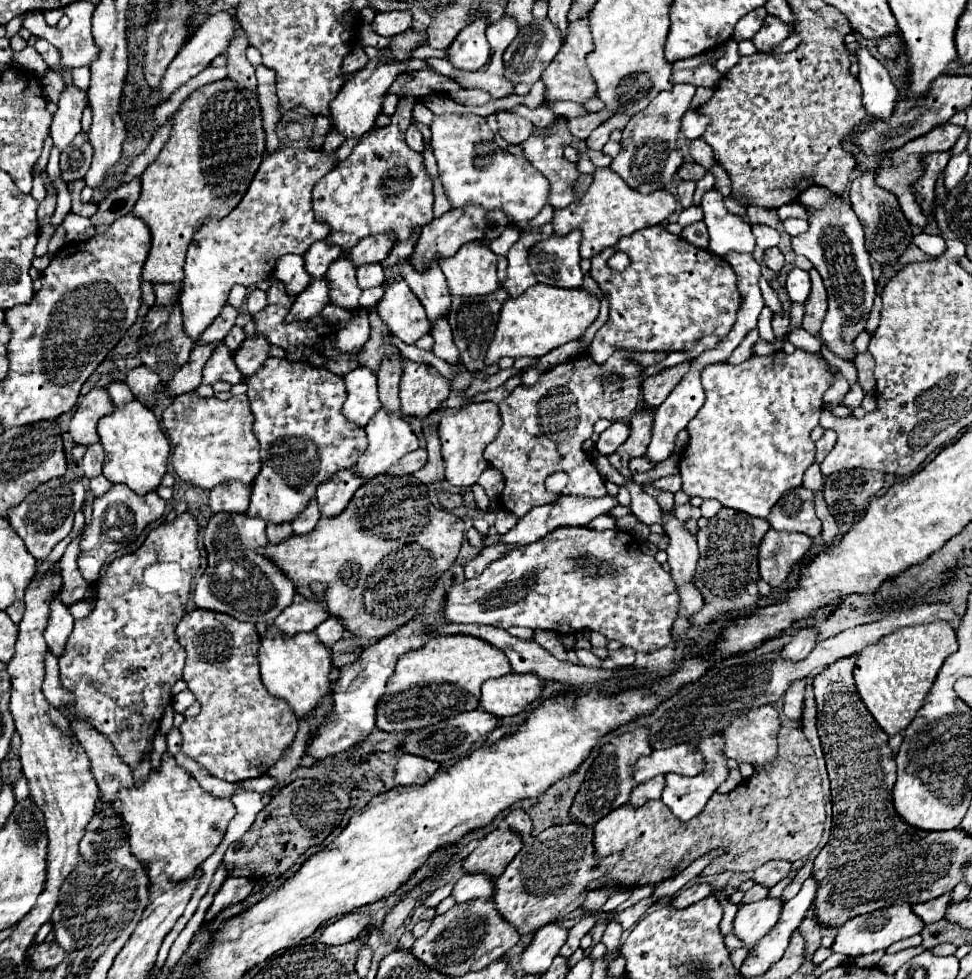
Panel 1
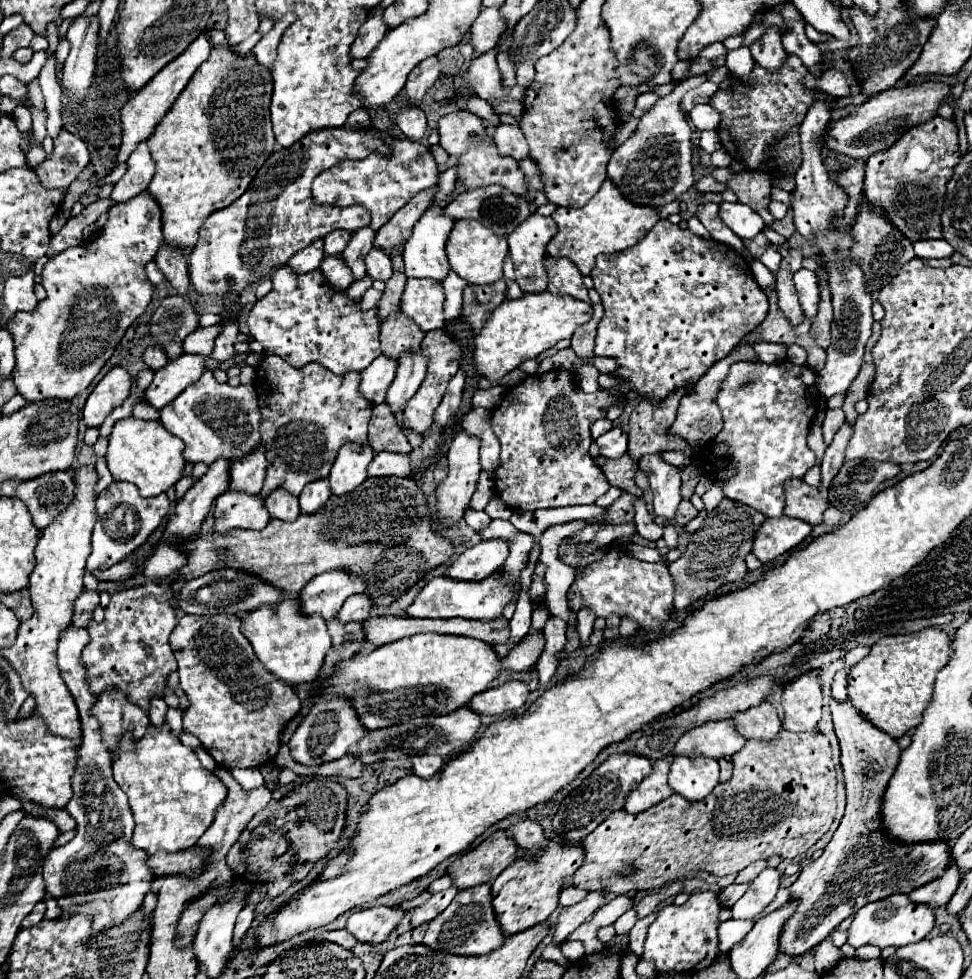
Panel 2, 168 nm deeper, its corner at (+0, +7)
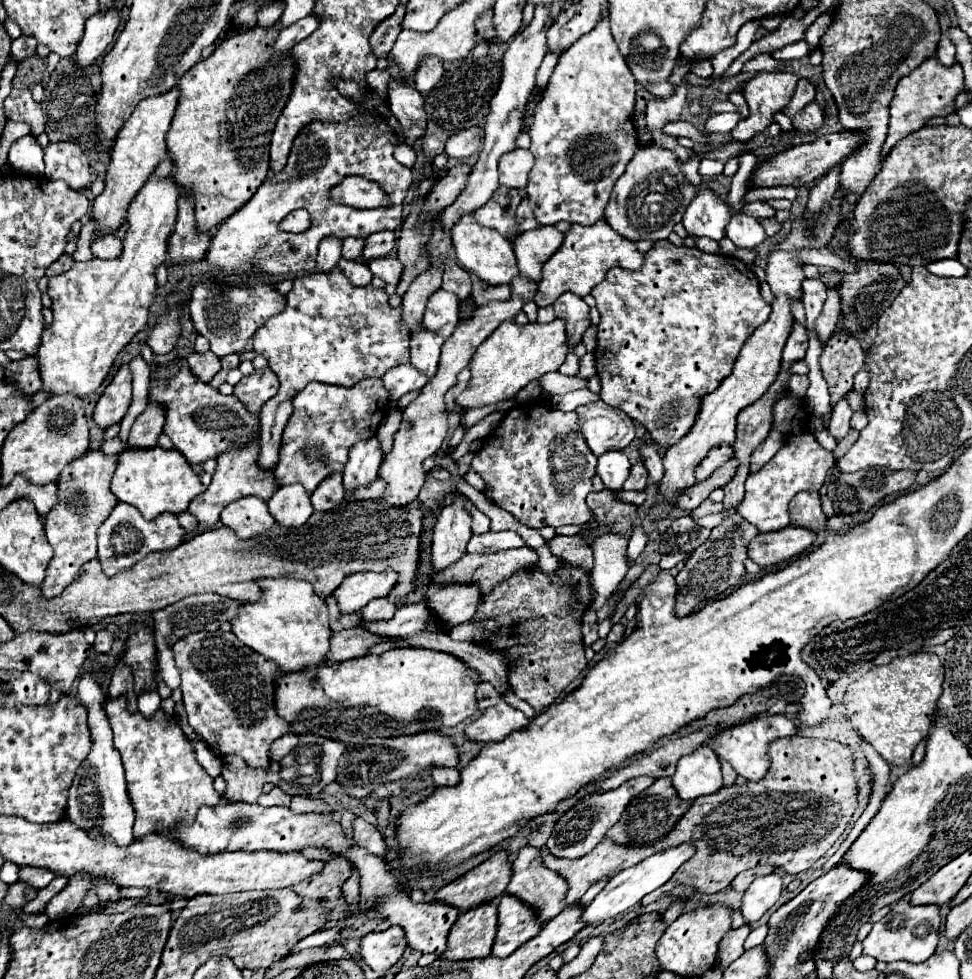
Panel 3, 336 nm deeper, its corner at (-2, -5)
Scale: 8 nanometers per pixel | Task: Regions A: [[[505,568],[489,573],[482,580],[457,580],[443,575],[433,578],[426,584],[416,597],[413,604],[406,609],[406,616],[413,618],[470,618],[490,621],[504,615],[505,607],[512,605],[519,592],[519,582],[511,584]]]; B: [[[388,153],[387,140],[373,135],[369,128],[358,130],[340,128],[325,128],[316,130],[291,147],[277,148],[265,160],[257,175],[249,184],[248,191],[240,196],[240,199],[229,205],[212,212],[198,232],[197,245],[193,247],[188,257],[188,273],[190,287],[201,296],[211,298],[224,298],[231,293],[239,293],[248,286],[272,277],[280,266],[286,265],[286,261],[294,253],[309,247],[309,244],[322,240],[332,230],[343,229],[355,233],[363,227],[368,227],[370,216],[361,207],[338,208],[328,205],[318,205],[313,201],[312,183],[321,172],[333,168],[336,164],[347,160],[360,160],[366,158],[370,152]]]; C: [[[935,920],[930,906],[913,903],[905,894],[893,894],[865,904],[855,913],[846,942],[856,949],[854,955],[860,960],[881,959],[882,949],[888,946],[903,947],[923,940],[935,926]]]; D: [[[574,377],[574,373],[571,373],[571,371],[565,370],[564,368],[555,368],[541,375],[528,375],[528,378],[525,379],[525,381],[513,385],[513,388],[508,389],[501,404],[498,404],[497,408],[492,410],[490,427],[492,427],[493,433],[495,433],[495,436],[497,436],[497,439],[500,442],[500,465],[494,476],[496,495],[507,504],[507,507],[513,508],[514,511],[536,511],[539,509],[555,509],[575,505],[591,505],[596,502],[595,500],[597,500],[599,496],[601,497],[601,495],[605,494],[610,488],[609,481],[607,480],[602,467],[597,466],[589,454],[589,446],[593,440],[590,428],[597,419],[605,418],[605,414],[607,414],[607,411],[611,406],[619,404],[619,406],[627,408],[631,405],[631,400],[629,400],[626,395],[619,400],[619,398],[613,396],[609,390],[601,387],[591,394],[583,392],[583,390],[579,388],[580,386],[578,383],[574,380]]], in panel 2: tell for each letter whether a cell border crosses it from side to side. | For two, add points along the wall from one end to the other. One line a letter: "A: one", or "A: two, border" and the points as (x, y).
A: one
B: one
C: two, border (882, 948), (878, 945), (866, 944), (860, 945), (856, 949)
D: one

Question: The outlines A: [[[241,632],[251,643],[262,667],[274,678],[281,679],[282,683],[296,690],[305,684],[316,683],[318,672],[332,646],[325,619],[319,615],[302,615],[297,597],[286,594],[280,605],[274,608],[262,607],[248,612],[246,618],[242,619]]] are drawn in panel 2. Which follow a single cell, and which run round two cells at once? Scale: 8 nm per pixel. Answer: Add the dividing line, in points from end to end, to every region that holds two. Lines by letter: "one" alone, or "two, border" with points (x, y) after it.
A: one

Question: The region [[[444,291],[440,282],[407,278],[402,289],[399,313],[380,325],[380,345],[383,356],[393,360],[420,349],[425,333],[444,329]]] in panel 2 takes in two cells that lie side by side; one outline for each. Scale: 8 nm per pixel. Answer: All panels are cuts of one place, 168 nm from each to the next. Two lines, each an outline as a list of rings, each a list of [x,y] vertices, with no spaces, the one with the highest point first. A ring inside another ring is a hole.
[[[407,278],[399,311],[424,333],[444,329],[444,291],[440,282]]]
[[[399,311],[380,325],[380,345],[383,356],[393,360],[420,349],[425,333],[410,318]]]

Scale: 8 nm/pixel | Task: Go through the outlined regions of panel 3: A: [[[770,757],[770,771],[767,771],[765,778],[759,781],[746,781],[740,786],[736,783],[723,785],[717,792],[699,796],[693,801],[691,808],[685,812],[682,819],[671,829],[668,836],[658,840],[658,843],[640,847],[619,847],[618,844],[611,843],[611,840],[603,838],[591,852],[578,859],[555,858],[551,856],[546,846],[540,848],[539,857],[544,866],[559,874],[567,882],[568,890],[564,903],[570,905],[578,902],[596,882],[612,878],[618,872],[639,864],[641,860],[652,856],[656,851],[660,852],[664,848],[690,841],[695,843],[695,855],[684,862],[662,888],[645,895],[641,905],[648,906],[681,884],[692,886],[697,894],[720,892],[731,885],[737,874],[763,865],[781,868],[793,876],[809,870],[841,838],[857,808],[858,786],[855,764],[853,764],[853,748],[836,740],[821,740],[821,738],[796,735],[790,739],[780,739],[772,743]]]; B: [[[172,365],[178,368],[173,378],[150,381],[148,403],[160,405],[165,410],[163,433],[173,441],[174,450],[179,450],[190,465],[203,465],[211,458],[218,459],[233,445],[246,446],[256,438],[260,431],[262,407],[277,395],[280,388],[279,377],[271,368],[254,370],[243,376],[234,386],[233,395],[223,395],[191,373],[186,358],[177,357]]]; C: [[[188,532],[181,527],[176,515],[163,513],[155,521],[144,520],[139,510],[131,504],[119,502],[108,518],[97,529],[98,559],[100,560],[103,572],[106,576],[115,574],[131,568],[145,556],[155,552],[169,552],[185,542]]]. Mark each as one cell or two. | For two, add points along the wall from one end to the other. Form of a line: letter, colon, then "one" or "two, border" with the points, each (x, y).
A: one
B: two, border (233, 394), (240, 403), (259, 419)
C: one

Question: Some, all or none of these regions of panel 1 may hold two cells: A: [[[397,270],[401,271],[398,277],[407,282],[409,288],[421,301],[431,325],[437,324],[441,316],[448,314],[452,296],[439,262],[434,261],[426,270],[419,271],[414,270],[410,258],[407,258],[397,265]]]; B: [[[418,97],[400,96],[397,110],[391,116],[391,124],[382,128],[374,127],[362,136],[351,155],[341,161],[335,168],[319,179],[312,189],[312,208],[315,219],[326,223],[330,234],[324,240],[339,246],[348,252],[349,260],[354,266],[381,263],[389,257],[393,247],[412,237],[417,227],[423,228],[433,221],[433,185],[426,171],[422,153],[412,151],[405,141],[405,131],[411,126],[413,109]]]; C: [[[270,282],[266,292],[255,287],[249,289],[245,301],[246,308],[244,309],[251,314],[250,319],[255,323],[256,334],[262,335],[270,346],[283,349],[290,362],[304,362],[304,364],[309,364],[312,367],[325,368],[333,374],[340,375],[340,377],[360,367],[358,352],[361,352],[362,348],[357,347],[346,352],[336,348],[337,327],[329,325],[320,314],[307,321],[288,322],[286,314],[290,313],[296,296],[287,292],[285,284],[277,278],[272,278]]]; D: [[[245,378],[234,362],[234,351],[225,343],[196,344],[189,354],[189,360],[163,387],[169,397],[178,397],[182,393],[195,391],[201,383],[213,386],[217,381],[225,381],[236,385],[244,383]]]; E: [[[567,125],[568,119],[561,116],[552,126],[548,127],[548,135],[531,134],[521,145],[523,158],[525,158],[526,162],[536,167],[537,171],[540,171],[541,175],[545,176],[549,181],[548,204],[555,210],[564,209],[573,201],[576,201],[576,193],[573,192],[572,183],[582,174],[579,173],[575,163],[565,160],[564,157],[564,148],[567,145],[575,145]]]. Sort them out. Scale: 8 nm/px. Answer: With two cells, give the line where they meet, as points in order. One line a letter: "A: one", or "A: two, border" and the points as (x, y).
A: one
B: two, border (398, 242), (394, 239), (394, 235), (391, 232), (375, 233), (365, 236), (348, 251)
C: two, border (266, 292), (265, 306), (251, 315)
D: two, border (216, 345), (204, 363), (201, 372), (202, 382)
E: one

